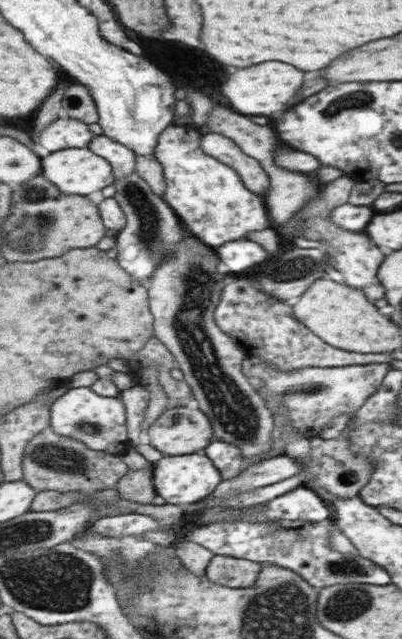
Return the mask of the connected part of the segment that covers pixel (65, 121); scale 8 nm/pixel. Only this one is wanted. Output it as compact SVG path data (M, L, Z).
M62 116L41 136L43 152L56 153L69 148L89 148L97 136L87 122Z

